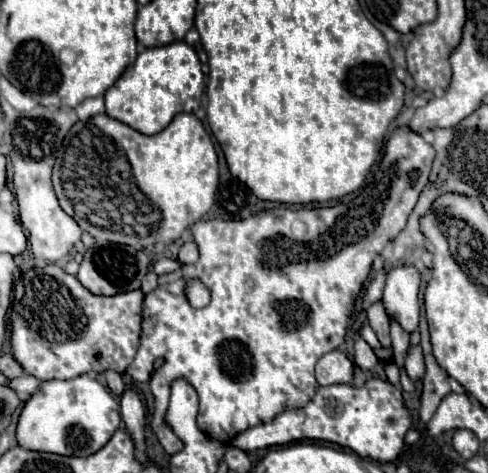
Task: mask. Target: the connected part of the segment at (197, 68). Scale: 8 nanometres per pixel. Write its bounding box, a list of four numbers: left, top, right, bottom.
[106,42,204,134]

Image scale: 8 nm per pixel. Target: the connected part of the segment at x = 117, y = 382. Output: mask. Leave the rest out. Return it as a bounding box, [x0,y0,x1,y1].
[106,370,124,396]

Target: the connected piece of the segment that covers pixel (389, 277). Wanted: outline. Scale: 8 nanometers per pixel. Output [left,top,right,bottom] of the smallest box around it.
[384,264,420,332]

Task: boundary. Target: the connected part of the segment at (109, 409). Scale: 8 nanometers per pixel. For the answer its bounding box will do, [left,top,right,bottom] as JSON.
[16,374,120,456]

